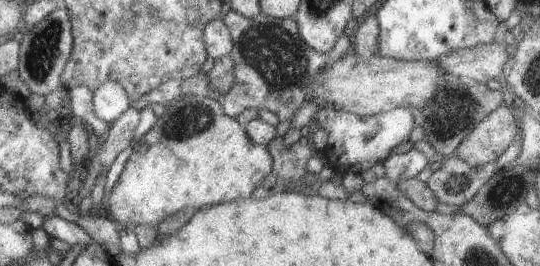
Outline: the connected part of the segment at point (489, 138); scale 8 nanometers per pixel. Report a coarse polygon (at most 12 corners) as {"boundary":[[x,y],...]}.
{"boundary":[[510,107],[490,113],[458,147],[472,169],[498,161],[520,133]]}

